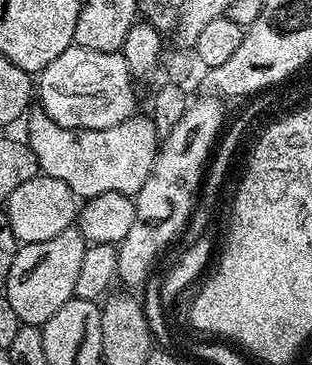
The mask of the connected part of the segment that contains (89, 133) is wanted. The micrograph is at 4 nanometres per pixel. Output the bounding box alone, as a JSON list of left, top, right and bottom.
[27,108,159,200]

